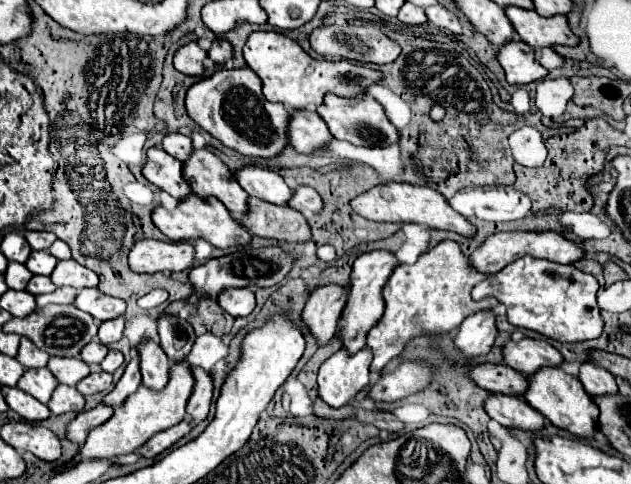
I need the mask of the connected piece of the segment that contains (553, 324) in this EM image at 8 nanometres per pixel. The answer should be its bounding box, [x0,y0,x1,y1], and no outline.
[473,256,603,342]

